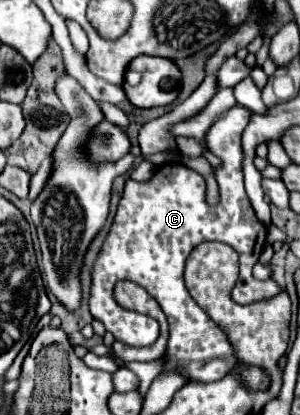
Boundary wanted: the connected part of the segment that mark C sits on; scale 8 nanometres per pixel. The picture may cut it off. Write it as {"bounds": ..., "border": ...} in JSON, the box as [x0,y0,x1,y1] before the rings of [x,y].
{"bounds":[90,107,284,383],"border":[[[232,107],[226,115],[222,115],[222,119],[218,119],[218,123],[214,123],[214,127],[210,127],[206,135],[208,151],[218,155],[224,163],[220,169],[216,169],[220,195],[216,205],[206,203],[206,181],[202,175],[180,163],[160,165],[154,177],[144,183],[128,179],[112,229],[94,265],[90,289],[92,317],[102,321],[106,331],[110,331],[116,341],[128,345],[144,343],[144,317],[120,307],[112,297],[114,283],[120,279],[142,285],[160,303],[170,325],[168,347],[164,353],[166,363],[162,373],[178,371],[186,377],[186,381],[214,383],[238,367],[234,347],[226,333],[208,317],[204,309],[198,307],[184,285],[184,263],[194,247],[204,241],[222,241],[238,251],[239,276],[232,289],[232,299],[240,305],[272,299],[284,291],[276,281],[258,281],[252,275],[252,267],[264,249],[268,227],[256,217],[244,191],[240,137],[248,121],[248,109]]]}

